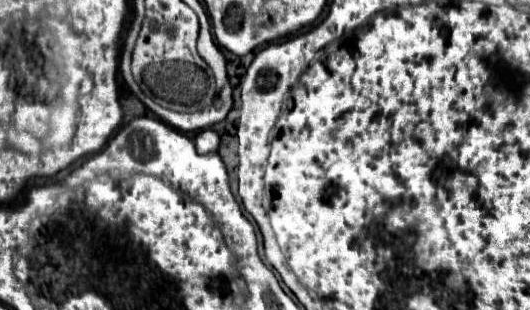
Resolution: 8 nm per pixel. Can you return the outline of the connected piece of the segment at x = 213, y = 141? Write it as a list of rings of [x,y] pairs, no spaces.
[[[202,130],[196,138],[194,138],[196,150],[198,154],[210,154],[210,152],[218,152],[220,148],[220,136],[214,130]]]

